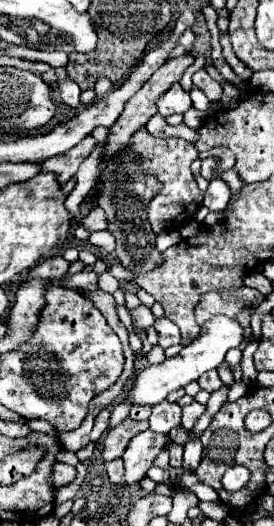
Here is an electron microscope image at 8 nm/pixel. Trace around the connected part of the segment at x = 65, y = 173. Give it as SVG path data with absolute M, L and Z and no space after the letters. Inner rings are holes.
M89 135L79 145L75 145L73 149L69 149L67 153L61 153L61 155L55 155L55 157L43 161L41 163L43 171L55 173L59 177L59 183L63 185L63 183L67 183L77 173L81 161L91 155L91 151L93 151L95 145L97 145L97 141Z

